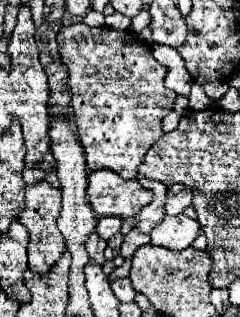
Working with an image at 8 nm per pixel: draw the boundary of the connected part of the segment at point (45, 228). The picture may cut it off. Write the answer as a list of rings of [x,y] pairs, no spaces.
[[[46,180],[38,184],[30,184],[26,188],[26,206],[18,214],[18,220],[28,228],[30,244],[28,244],[28,268],[32,272],[48,272],[52,264],[62,256],[66,250],[66,242],[56,226],[58,214],[60,214],[60,202],[62,202],[62,190],[50,186]]]

